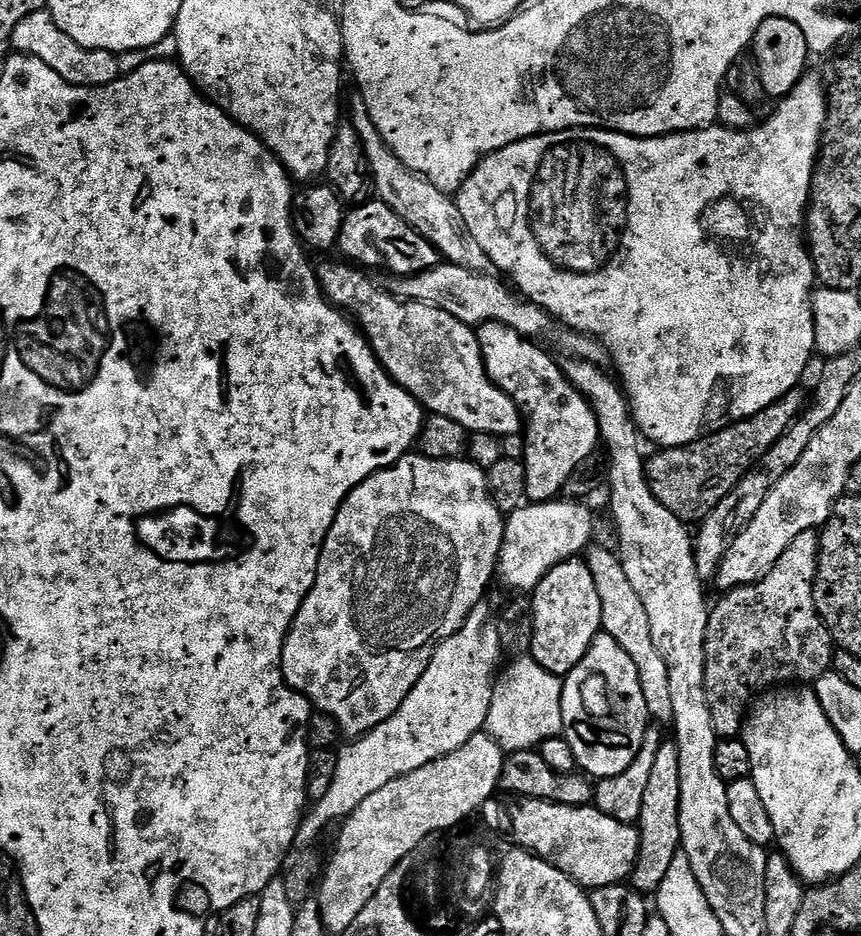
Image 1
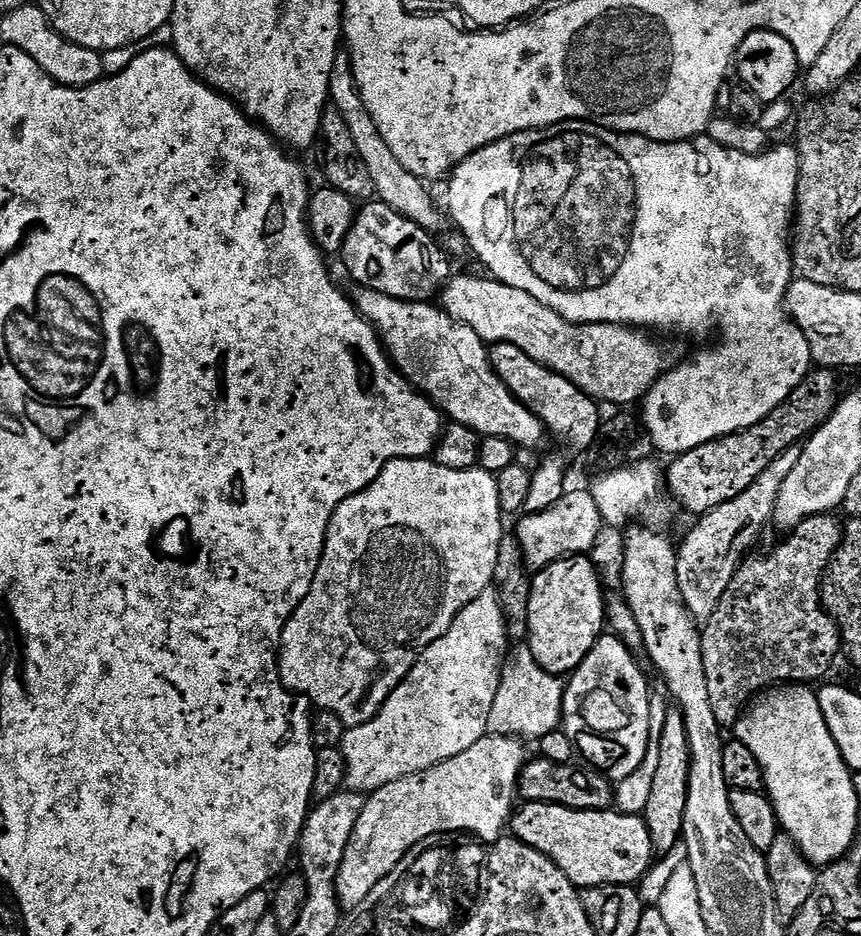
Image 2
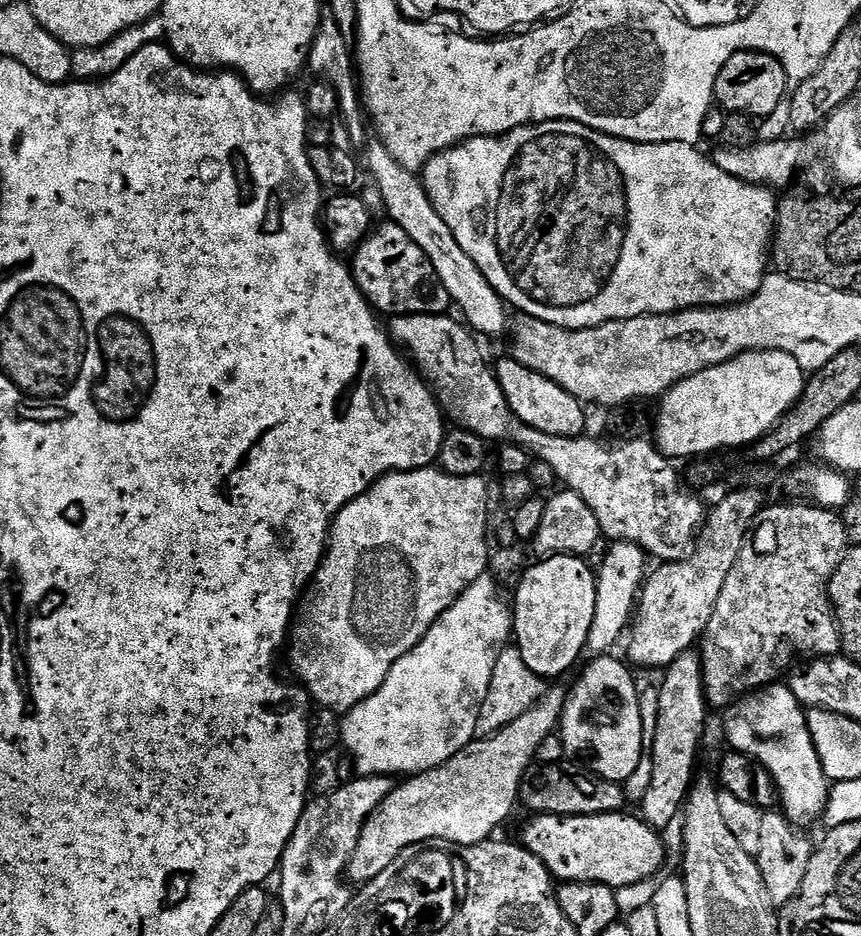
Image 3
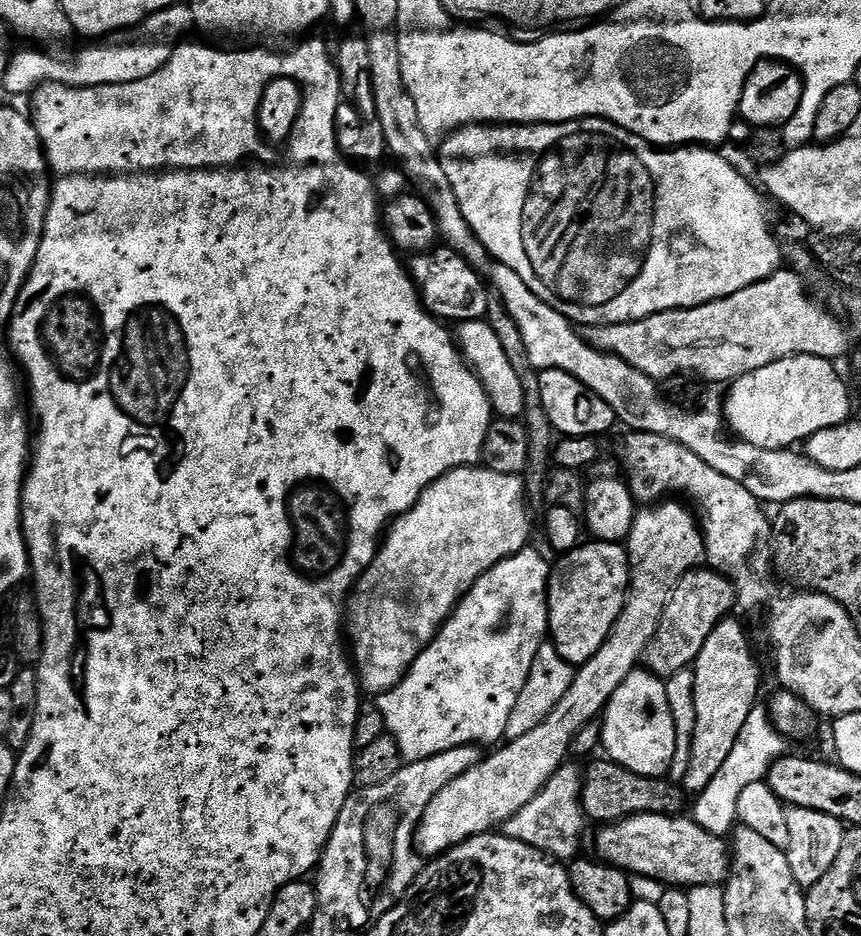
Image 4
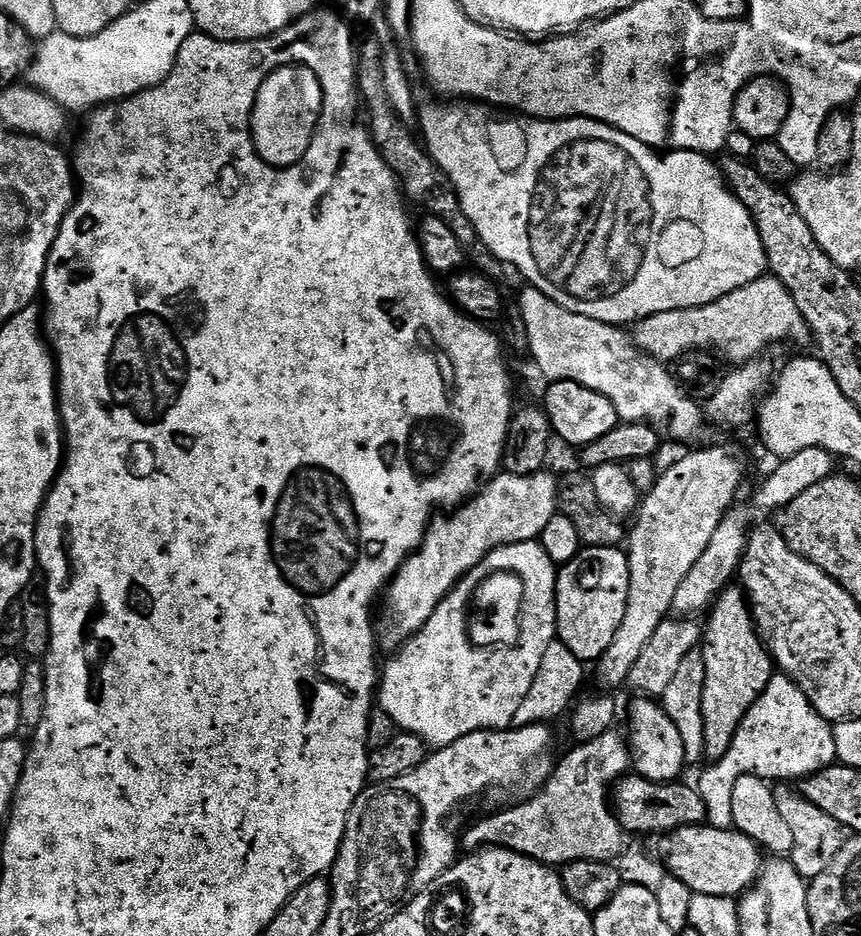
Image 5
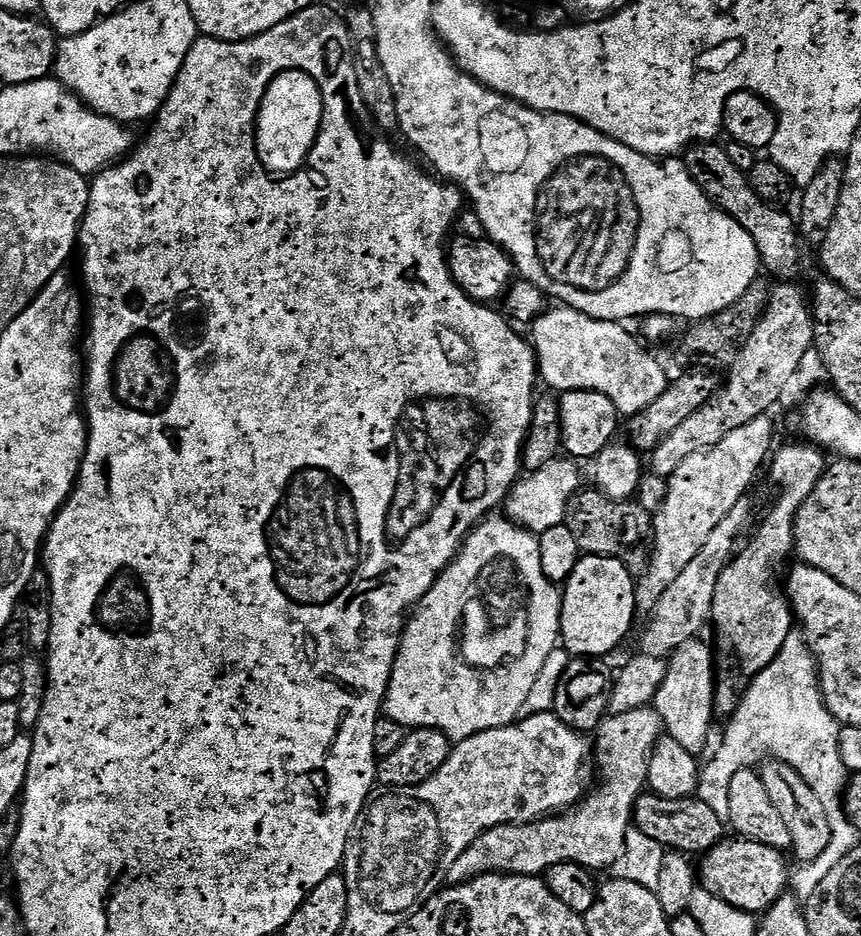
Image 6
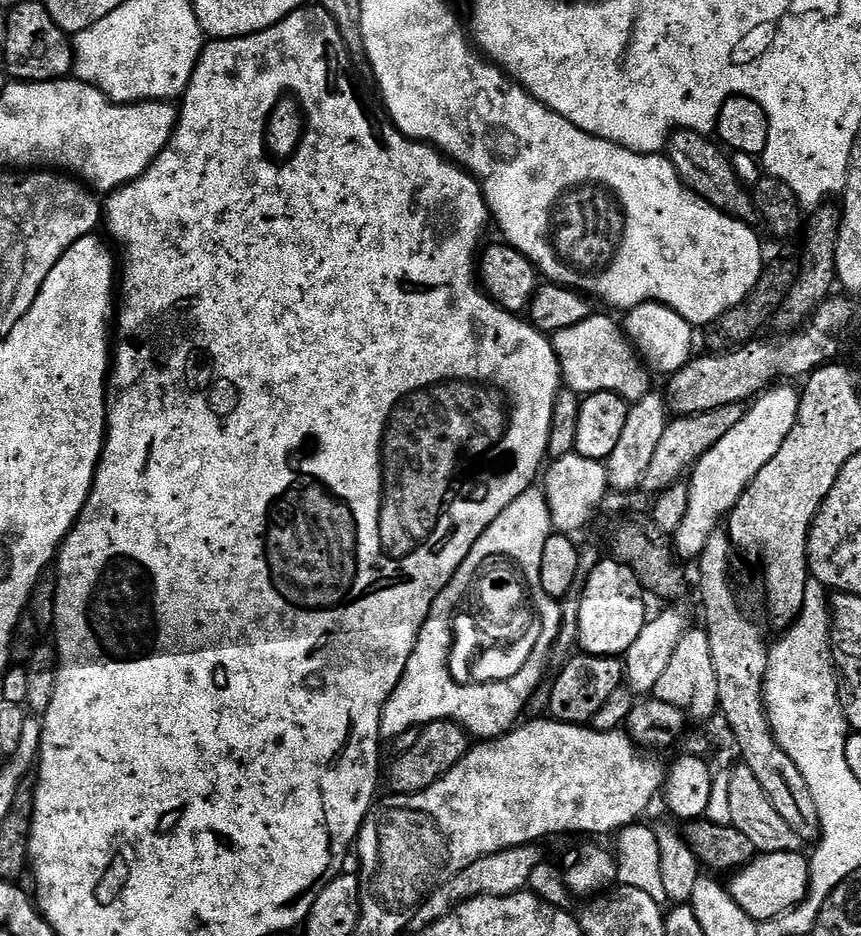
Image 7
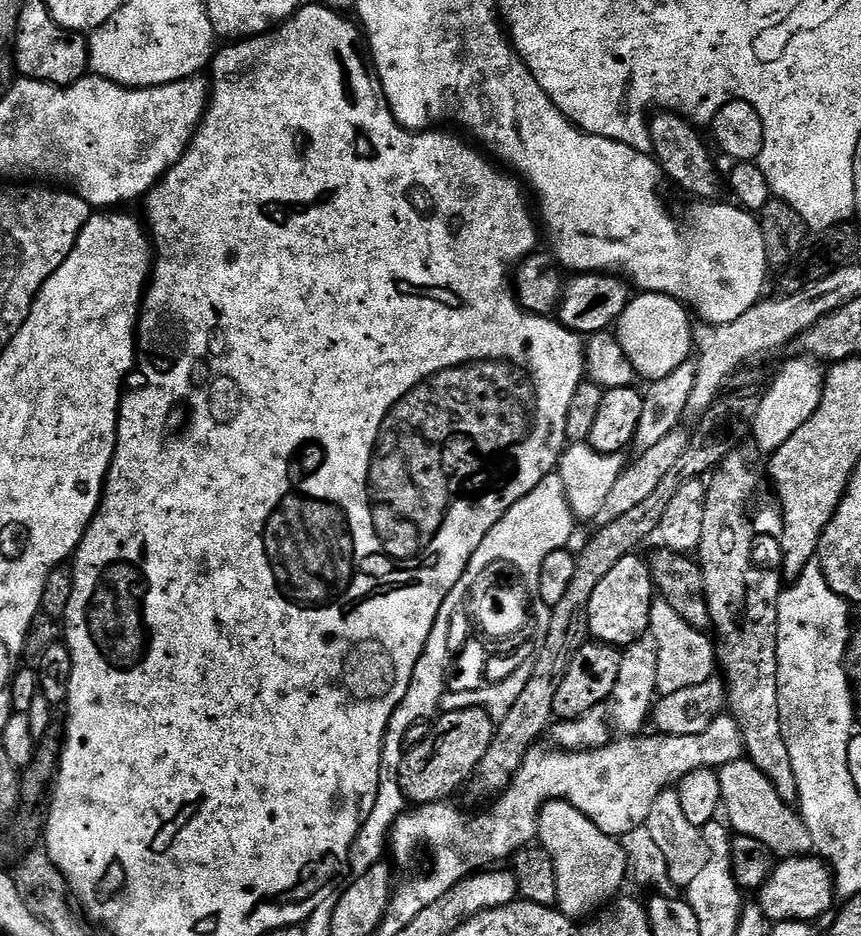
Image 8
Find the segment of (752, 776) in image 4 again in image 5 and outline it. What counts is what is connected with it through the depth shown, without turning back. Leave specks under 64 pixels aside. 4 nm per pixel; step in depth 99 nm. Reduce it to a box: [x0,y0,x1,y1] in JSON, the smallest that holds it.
[698,675,837,828]

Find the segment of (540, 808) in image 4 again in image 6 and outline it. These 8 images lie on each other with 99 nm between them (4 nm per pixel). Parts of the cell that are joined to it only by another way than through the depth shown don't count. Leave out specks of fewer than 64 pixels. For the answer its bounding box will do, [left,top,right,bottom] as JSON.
[447,707,665,886]

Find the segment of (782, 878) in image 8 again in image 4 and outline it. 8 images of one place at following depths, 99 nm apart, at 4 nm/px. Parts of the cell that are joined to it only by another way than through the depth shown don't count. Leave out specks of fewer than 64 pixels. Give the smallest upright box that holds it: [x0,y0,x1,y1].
[596,816,730,890]

